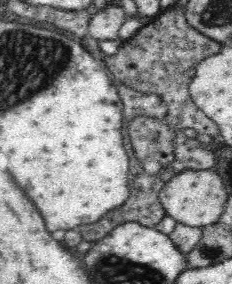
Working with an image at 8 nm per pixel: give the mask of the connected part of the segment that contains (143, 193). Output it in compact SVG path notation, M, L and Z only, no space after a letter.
M134 156L129 158L129 187L130 194L124 204L121 204L116 209L112 209L110 214L106 214L104 218L100 218L94 224L88 226L80 226L80 232L84 236L84 240L92 242L92 240L100 240L104 238L114 227L125 222L137 222L142 226L155 227L165 216L164 207L158 200L159 192L166 184L166 178L170 178L170 174L174 174L174 170L178 170L178 174L182 172L182 166L178 166L178 162L174 162L174 166L170 166L170 170L166 170L166 174L162 174L162 178L150 178L142 163Z

